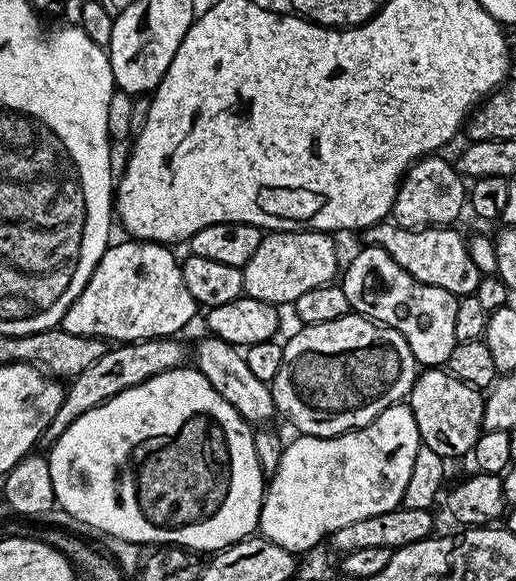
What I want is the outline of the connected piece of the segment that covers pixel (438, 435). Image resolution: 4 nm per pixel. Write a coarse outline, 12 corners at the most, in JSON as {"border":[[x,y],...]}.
{"border":[[446,369],[421,370],[406,400],[421,444],[471,452],[485,396]]}

